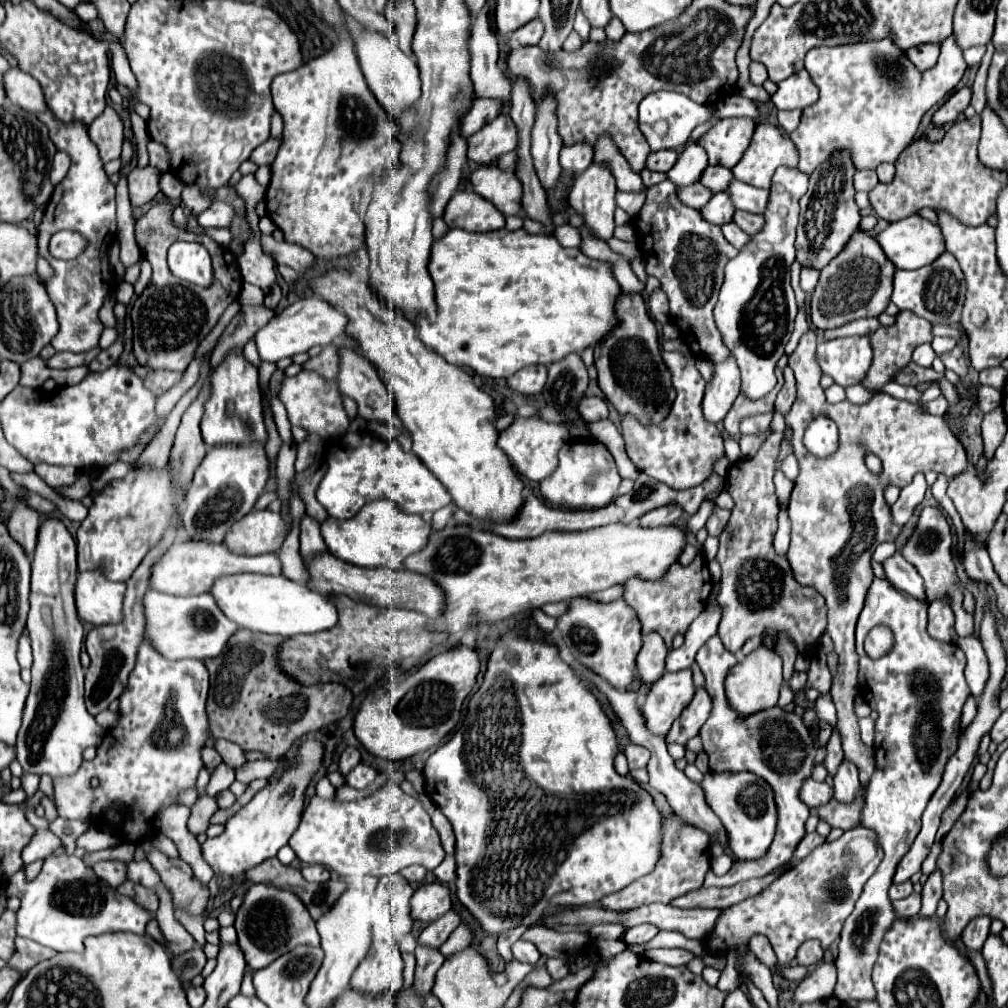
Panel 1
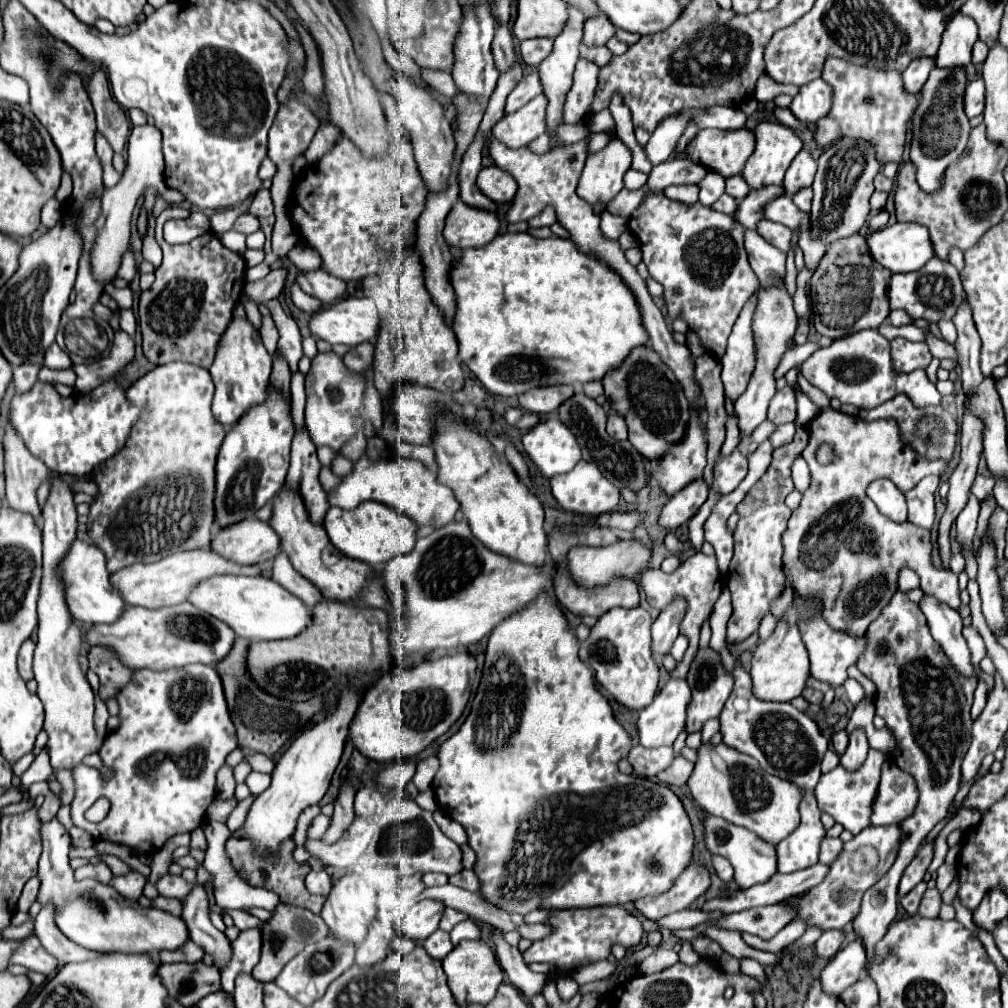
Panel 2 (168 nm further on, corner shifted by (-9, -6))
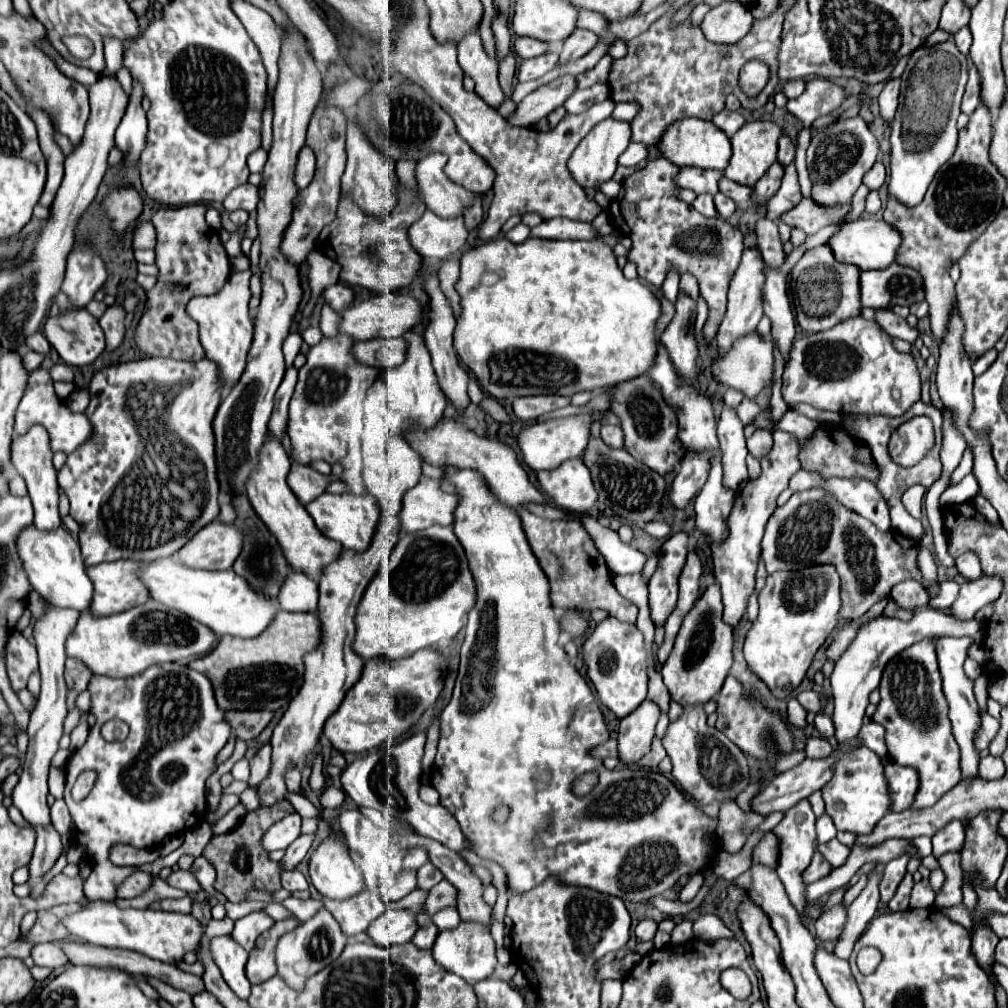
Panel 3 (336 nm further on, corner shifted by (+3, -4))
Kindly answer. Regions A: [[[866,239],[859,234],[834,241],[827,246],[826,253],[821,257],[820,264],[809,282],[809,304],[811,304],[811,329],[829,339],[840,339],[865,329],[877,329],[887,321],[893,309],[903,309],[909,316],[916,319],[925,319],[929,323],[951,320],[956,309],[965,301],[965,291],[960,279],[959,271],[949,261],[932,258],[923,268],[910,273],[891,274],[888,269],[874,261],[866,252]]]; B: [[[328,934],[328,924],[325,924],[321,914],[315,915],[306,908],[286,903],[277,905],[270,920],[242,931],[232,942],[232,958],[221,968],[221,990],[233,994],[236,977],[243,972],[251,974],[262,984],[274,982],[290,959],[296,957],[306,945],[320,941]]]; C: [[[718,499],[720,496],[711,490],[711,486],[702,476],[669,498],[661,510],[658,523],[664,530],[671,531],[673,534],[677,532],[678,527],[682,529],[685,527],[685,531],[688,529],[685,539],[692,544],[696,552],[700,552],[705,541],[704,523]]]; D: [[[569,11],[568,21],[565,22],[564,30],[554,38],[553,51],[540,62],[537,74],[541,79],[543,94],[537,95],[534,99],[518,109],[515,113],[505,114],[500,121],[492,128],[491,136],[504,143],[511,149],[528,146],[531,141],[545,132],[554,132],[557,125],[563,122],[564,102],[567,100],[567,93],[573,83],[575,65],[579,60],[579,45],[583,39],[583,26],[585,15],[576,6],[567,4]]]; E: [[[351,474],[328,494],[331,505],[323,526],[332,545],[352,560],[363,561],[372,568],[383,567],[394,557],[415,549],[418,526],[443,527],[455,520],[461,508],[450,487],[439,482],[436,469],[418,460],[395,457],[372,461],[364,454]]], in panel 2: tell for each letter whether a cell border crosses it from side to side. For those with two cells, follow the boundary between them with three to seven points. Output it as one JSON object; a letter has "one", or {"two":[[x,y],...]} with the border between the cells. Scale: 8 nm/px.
{"A":{"two":[[891,274],[886,288],[890,310]]},"B":{"two":[[260,925],[262,939],[259,961],[253,967],[251,973]]},"C":{"two":[[710,489],[707,499],[685,527]]},"D":{"two":[[543,93],[546,98],[544,121],[547,131]]},"E":{"two":[[331,506],[350,509],[362,501],[377,500],[408,516],[417,526]]}}

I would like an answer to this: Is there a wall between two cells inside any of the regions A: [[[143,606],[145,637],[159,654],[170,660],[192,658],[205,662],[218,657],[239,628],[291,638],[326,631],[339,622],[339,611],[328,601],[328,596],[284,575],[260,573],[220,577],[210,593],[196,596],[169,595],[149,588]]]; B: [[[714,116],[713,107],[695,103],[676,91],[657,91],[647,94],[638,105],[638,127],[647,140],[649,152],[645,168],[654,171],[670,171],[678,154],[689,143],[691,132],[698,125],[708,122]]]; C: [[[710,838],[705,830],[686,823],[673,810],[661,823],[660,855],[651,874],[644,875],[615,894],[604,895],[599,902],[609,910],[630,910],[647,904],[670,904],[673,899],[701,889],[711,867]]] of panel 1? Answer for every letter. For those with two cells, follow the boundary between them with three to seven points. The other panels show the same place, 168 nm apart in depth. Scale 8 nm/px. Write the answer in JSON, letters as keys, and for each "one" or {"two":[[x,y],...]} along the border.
{"A":{"two":[[210,593],[220,610],[240,627]]},"B":{"two":[[649,151],[664,148],[677,149],[679,151]]},"C":"one"}

